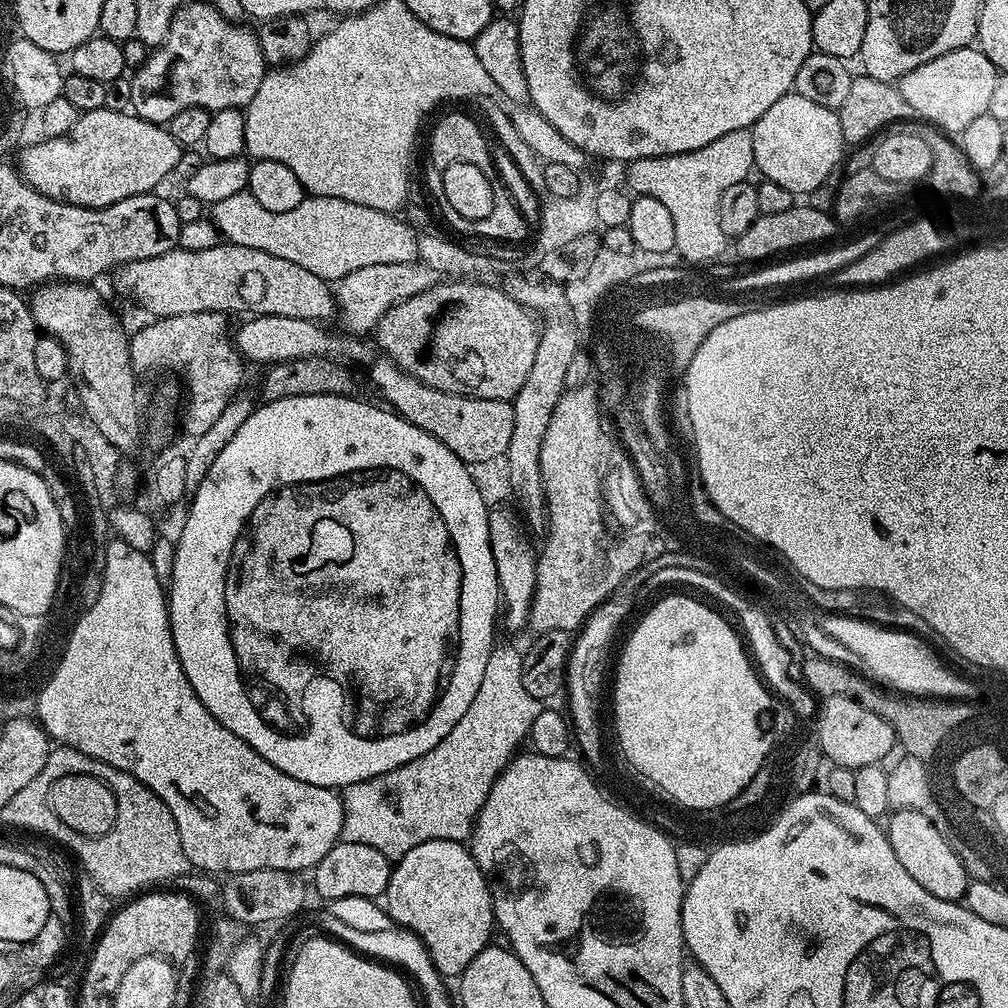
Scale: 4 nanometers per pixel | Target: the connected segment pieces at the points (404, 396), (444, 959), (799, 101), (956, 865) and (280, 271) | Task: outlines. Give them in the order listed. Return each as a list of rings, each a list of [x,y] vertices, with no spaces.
[[[377,355],[377,360],[368,368],[368,376],[376,387],[376,392],[381,396],[383,403],[397,416],[401,416],[406,422],[418,426],[426,434],[438,438],[446,450],[450,450],[459,460],[469,466],[475,464],[488,464],[491,460],[499,461],[506,454],[510,446],[510,437],[514,435],[514,410],[507,400],[495,400],[494,398],[474,398],[473,396],[459,396],[442,390],[434,390],[434,386],[426,386],[418,378],[414,378],[409,372],[404,372],[387,356]]]
[[[431,840],[422,842],[422,846],[414,846],[414,850],[395,861],[383,899],[393,921],[399,927],[413,932],[424,943],[424,949],[430,954],[434,966],[443,977],[464,972],[473,958],[489,947],[493,939],[492,889],[471,851],[459,840]]]
[[[791,91],[787,96],[778,98],[762,118],[753,124],[751,129],[752,141],[754,142],[754,168],[763,179],[770,182],[778,182],[778,186],[783,186],[785,190],[790,190],[793,194],[807,194],[820,186],[825,181],[826,176],[841,163],[840,155],[846,149],[846,141],[842,134],[840,117],[833,109],[826,106],[818,106],[815,102],[809,102],[807,98],[802,98],[796,91]]]
[[[901,808],[891,813],[886,824],[886,835],[898,862],[906,866],[906,874],[922,886],[922,890],[930,890],[934,898],[963,901],[964,891],[968,888],[970,877],[964,869],[963,862],[954,854],[946,838],[934,826],[927,811],[919,808]]]
[[[227,242],[215,244],[210,250],[186,250],[177,246],[166,254],[158,254],[158,258],[142,258],[138,262],[122,264],[115,269],[115,276],[117,290],[125,292],[130,299],[137,300],[152,318],[195,312],[248,312],[244,314],[328,322],[338,312],[333,285],[318,278],[318,274],[310,274],[310,270],[298,266],[298,262],[274,258],[274,254],[266,254],[266,250],[250,250],[246,246]]]

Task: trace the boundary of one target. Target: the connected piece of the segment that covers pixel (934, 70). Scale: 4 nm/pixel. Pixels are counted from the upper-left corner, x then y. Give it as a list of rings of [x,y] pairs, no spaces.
[[[969,46],[950,50],[938,58],[930,58],[930,62],[922,62],[922,66],[910,70],[910,74],[906,74],[900,79],[898,87],[902,98],[906,98],[906,102],[912,107],[913,113],[921,121],[935,125],[945,134],[959,134],[966,130],[966,126],[970,126],[970,122],[974,122],[974,118],[987,113],[990,98],[994,95],[997,75],[998,69],[990,62],[990,58],[986,58],[986,54],[981,52],[979,47]]]

